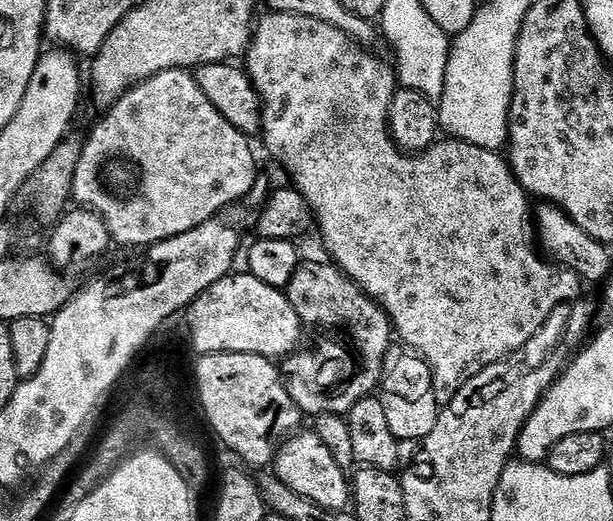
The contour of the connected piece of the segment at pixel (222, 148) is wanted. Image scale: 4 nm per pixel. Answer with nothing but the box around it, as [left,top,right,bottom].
[72,70,258,248]

